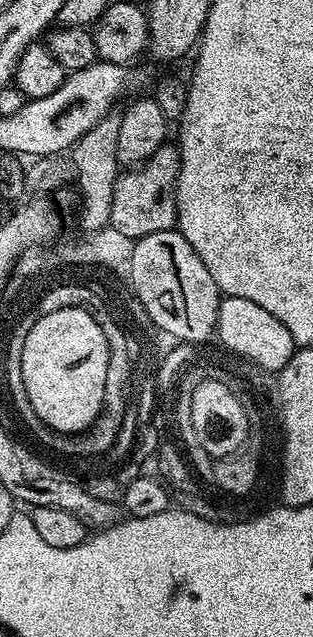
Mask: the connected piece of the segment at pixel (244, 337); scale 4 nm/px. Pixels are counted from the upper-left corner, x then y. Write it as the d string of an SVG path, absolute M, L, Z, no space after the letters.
M231 295L219 302L216 339L223 343L222 347L231 356L238 356L247 364L254 364L269 373L282 371L296 350L292 333L288 333L288 329L284 329L284 325L276 321L268 309L260 309L256 301L244 301L244 297Z

